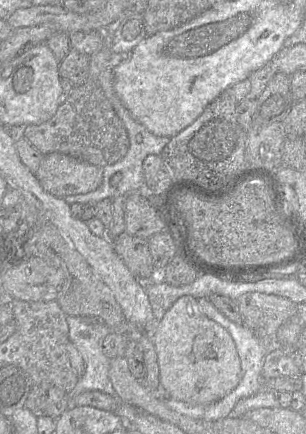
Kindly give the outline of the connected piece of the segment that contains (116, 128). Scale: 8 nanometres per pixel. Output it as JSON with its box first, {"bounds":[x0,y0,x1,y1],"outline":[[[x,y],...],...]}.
{"bounds":[20,80,129,167],"outline":[[[95,80],[74,86],[53,117],[38,125],[22,127],[20,135],[44,156],[59,152],[100,167],[121,160],[129,148],[127,131]]]}

